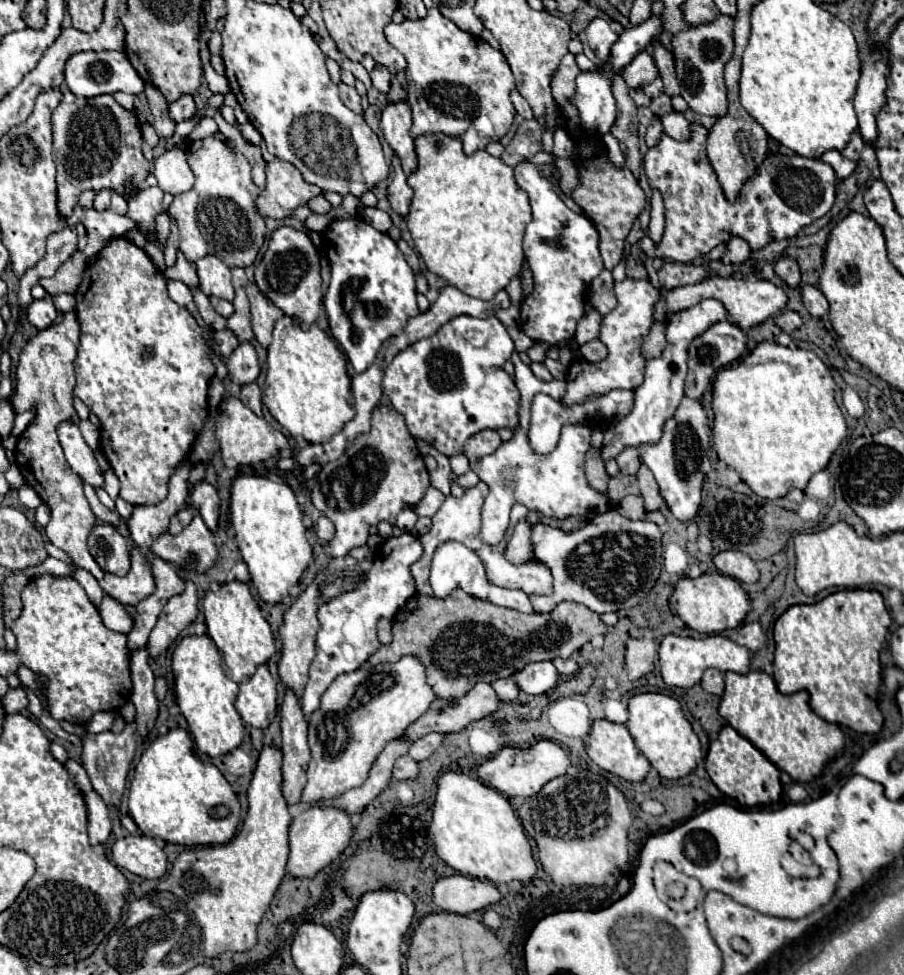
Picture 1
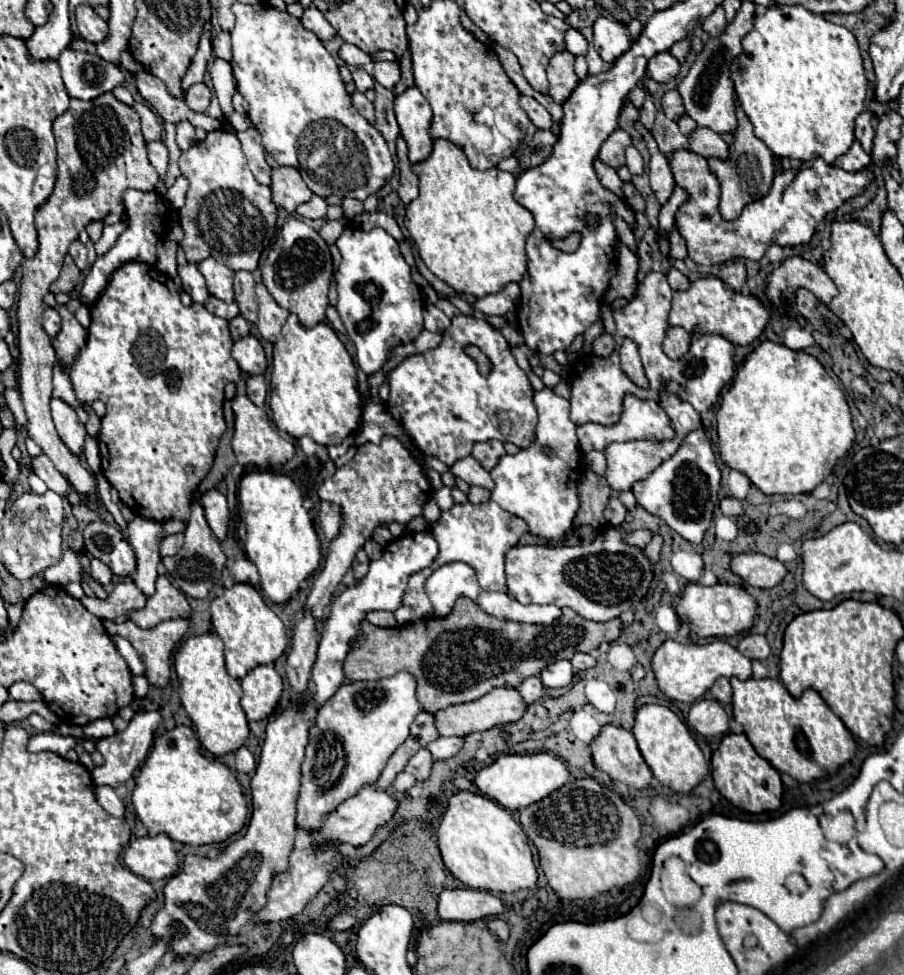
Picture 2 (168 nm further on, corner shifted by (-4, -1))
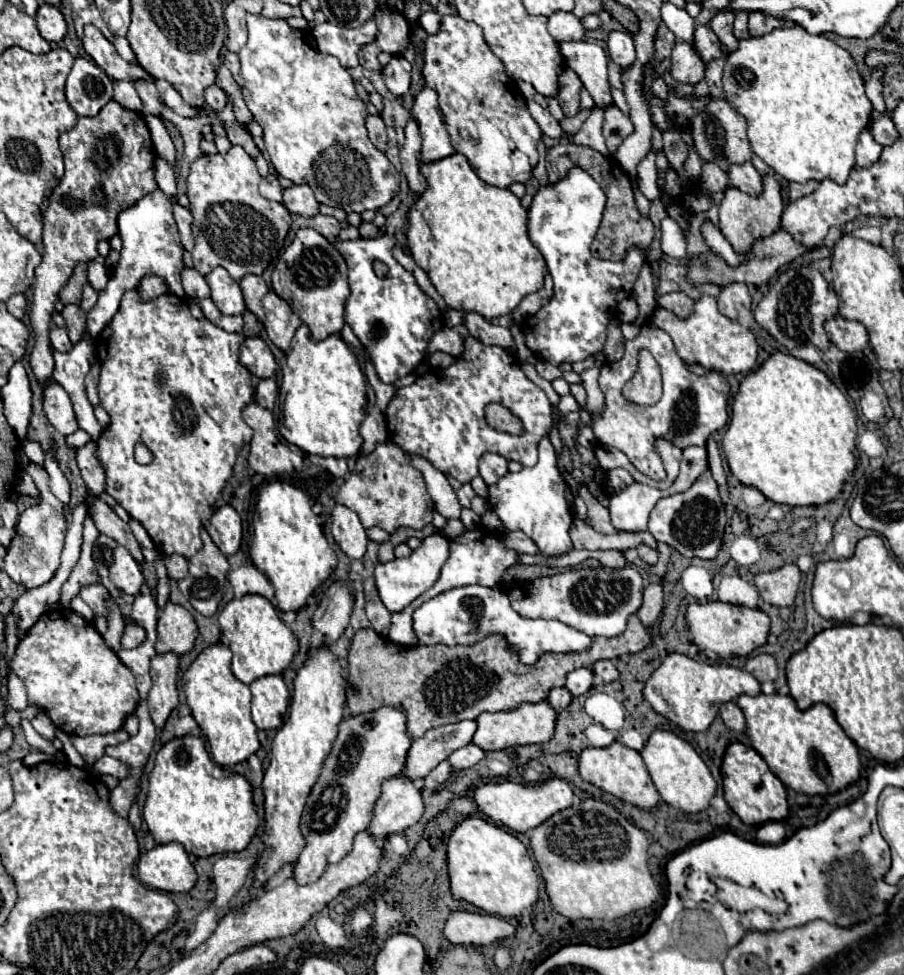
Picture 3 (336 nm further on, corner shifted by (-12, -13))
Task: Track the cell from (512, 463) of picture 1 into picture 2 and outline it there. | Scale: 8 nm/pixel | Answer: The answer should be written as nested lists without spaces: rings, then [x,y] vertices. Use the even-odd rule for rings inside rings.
[[[547,387],[543,391],[537,391],[533,401],[539,411],[535,441],[531,449],[521,449],[515,455],[503,455],[491,469],[491,477],[495,481],[491,501],[499,503],[499,507],[503,507],[505,511],[525,519],[533,535],[559,541],[571,529],[573,517],[579,509],[577,483],[581,471],[585,469],[585,455],[575,435],[577,425],[569,419],[569,401],[555,395]],[[545,445],[553,449],[551,455],[543,453]]]

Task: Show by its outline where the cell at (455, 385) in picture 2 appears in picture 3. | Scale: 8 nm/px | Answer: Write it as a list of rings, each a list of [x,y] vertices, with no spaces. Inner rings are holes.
[[[465,337],[463,341],[463,353],[455,357],[455,361],[445,369],[431,369],[417,377],[413,385],[401,387],[395,397],[391,399],[385,419],[387,419],[387,433],[393,443],[397,443],[403,451],[421,455],[429,463],[433,463],[441,473],[455,477],[459,483],[469,483],[473,477],[477,477],[477,461],[483,453],[499,453],[507,461],[519,461],[525,467],[533,467],[537,463],[537,445],[539,439],[551,431],[551,403],[545,397],[545,393],[529,381],[523,371],[519,369],[519,363],[513,355],[509,355],[499,345],[485,345],[483,341],[475,337]],[[489,403],[499,403],[507,407],[521,423],[523,423],[523,435],[509,435],[503,431],[497,431],[487,425],[485,419],[485,407]]]

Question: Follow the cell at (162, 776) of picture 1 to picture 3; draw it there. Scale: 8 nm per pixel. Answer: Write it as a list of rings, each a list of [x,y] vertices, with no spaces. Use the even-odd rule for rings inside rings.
[[[185,735],[165,743],[149,775],[149,791],[143,807],[143,819],[155,843],[181,843],[195,857],[243,851],[259,827],[251,785],[245,777],[225,773],[211,761],[201,737]]]

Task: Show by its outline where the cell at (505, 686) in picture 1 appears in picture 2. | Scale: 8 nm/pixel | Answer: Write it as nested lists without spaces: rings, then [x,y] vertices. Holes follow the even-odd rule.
[[[531,677],[531,679],[525,679],[519,687],[519,693],[523,695],[525,703],[535,703],[539,701],[543,695],[545,695],[545,687],[543,687],[543,681],[539,677]]]

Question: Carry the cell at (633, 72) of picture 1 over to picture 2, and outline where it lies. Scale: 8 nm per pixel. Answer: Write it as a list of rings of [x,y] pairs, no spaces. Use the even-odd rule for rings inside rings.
[[[663,51],[659,55],[655,55],[649,65],[647,65],[647,71],[649,75],[659,81],[659,83],[667,83],[671,79],[675,79],[681,71],[681,63],[669,53],[669,51]]]

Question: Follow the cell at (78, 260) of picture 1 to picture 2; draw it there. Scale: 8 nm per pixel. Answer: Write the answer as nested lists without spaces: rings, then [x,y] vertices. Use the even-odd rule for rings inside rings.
[[[67,255],[59,279],[51,283],[51,293],[71,293],[79,285],[79,281],[81,281],[81,271],[73,263],[71,255]]]

